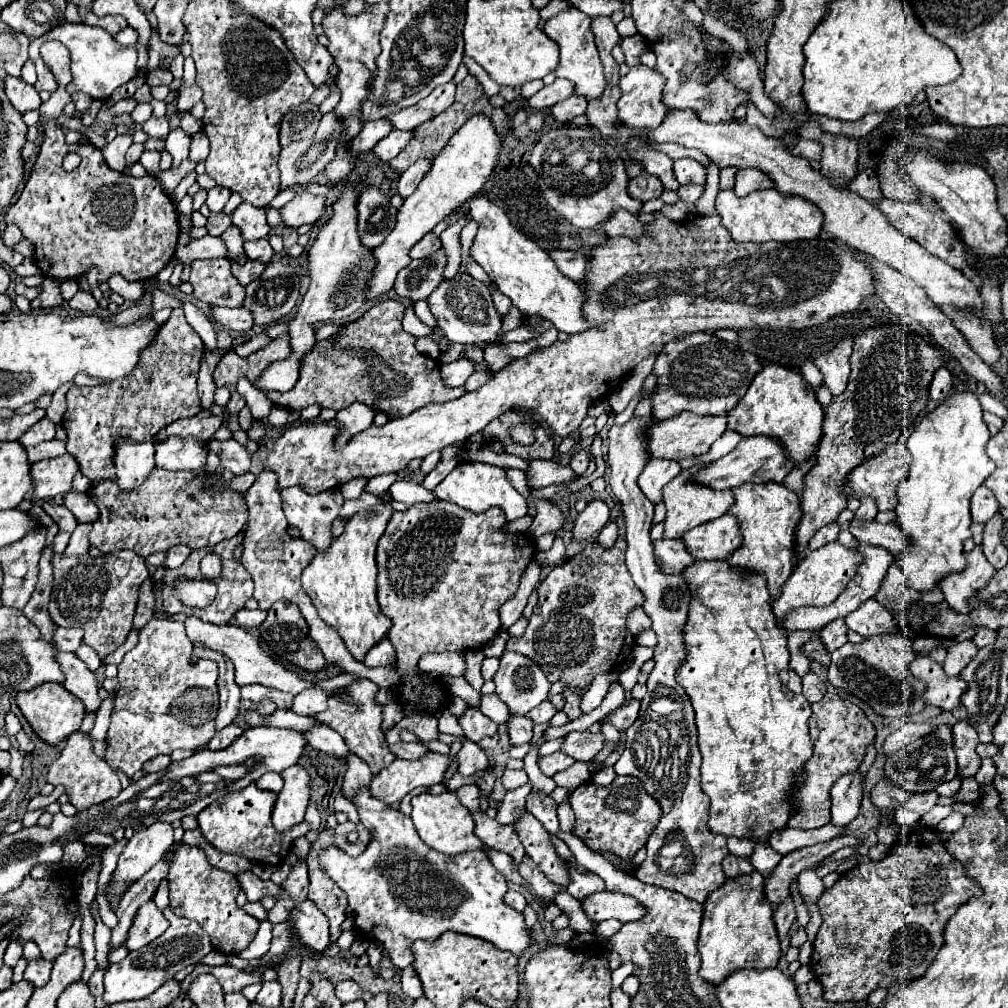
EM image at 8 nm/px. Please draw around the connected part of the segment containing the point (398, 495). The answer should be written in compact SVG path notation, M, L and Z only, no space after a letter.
M401 479L401 481L395 481L391 487L389 487L389 493L395 501L401 501L405 505L413 505L413 503L431 502L438 500L431 491L428 491L423 485L417 485L415 481L407 481L407 479Z

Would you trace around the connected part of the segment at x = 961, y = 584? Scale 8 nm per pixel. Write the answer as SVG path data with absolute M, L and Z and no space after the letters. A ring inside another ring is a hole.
M975 545L973 551L963 553L967 559L967 567L959 573L951 573L947 575L939 587L945 595L945 601L949 603L949 607L953 607L959 613L967 613L967 599L981 589L983 585L987 585L987 581L995 575L995 567L987 561L987 557L983 557L983 545Z

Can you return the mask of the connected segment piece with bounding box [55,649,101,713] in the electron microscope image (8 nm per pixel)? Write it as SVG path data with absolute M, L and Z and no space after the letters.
M55 649L55 659L59 661L59 667L65 673L63 687L85 703L87 713L97 711L101 701L97 697L97 681L93 671L89 671L87 665L81 659L77 659L75 653L63 653Z

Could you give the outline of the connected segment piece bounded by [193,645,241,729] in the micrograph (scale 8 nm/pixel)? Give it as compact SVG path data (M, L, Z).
M193 647L195 649L195 657L205 657L205 659L215 659L215 663L219 665L219 679L217 679L217 687L219 687L219 697L221 697L221 705L219 705L219 713L217 713L217 729L223 729L225 725L233 723L233 719L239 713L239 685L233 681L233 665L231 661L217 651L211 651L207 647Z

